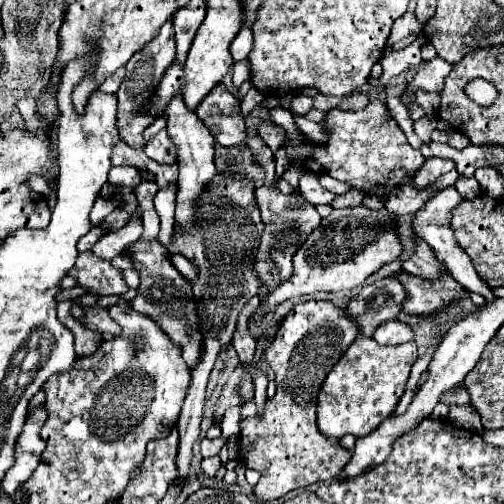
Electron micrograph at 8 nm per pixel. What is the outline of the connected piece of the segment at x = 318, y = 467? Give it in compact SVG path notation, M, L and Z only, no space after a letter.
M331 302L297 304L279 324L275 338L265 348L265 362L275 372L277 392L265 402L263 416L241 420L239 432L239 462L243 468L261 472L253 488L257 498L271 502L295 488L331 480L349 462L351 452L337 438L325 438L317 430L315 406L323 380L357 336L355 322Z

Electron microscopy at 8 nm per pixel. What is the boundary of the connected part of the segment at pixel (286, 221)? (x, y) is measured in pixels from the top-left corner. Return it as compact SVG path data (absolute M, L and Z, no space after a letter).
M261 186L255 190L255 202L261 210L261 218L265 224L265 232L257 252L257 276L261 284L273 290L279 282L285 282L291 272L291 256L299 250L299 246L307 240L307 236L321 224L321 218L313 204L305 202L301 196L285 196L275 186Z

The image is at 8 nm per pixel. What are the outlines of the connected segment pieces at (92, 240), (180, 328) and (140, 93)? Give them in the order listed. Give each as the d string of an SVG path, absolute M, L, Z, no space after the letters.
M95 226L91 228L91 230L83 236L78 244L77 244L77 250L78 252L84 252L87 250L91 250L92 247L97 243L97 241L105 234L105 231L102 230L99 226Z
M137 240L125 250L131 252L135 260L135 268L139 268L141 272L139 294L131 300L131 308L141 314L151 316L167 332L167 336L175 344L181 346L185 362L189 364L189 368L193 368L201 354L201 332L197 326L197 312L195 312L195 302L191 296L189 282L171 266L171 262L167 260L167 250L157 240L153 242Z
M165 22L165 26L161 28L159 36L155 36L149 44L145 44L137 54L133 54L133 58L125 64L127 74L121 82L121 88L117 90L117 98L119 98L119 114L117 114L117 128L121 134L121 140L125 144L129 144L135 150L143 150L143 132L145 128L149 128L153 124L153 120L157 118L157 114L149 112L145 106L151 102L165 70L175 62L175 38L173 38L173 28L171 22Z

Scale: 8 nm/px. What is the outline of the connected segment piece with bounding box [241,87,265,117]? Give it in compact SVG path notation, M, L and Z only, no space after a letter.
M251 88L241 101L241 114L246 117L251 111L265 99L256 88Z

